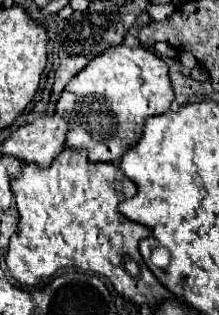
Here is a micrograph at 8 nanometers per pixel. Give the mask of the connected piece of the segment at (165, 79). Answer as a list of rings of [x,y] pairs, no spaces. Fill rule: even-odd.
[[[119,45],[119,49],[107,49],[107,53],[95,57],[95,61],[87,65],[79,77],[73,77],[73,81],[67,83],[67,89],[63,91],[55,111],[69,119],[69,133],[65,141],[67,147],[89,149],[91,161],[115,163],[139,141],[145,119],[169,111],[173,99],[175,93],[167,63],[149,49],[129,49]],[[107,113],[113,115],[115,123],[111,123],[111,131],[101,133],[101,123],[107,121]]]

